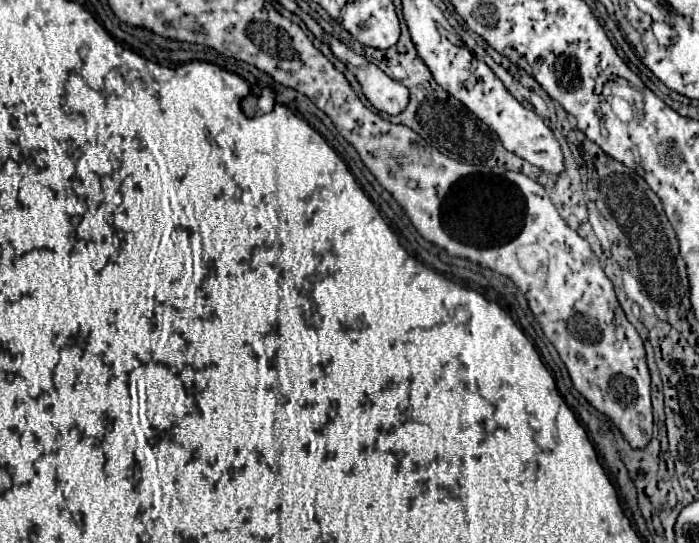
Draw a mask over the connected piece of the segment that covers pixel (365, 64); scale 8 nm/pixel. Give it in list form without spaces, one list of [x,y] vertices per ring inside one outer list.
[[[324,34],[322,42],[326,42],[330,46],[330,50],[334,52],[334,56],[338,60],[342,60],[348,66],[348,70],[356,76],[356,80],[362,86],[364,96],[376,110],[394,116],[406,108],[408,90],[400,82],[386,76],[378,66],[370,64],[364,56],[358,56],[348,46],[334,40],[332,36]]]

